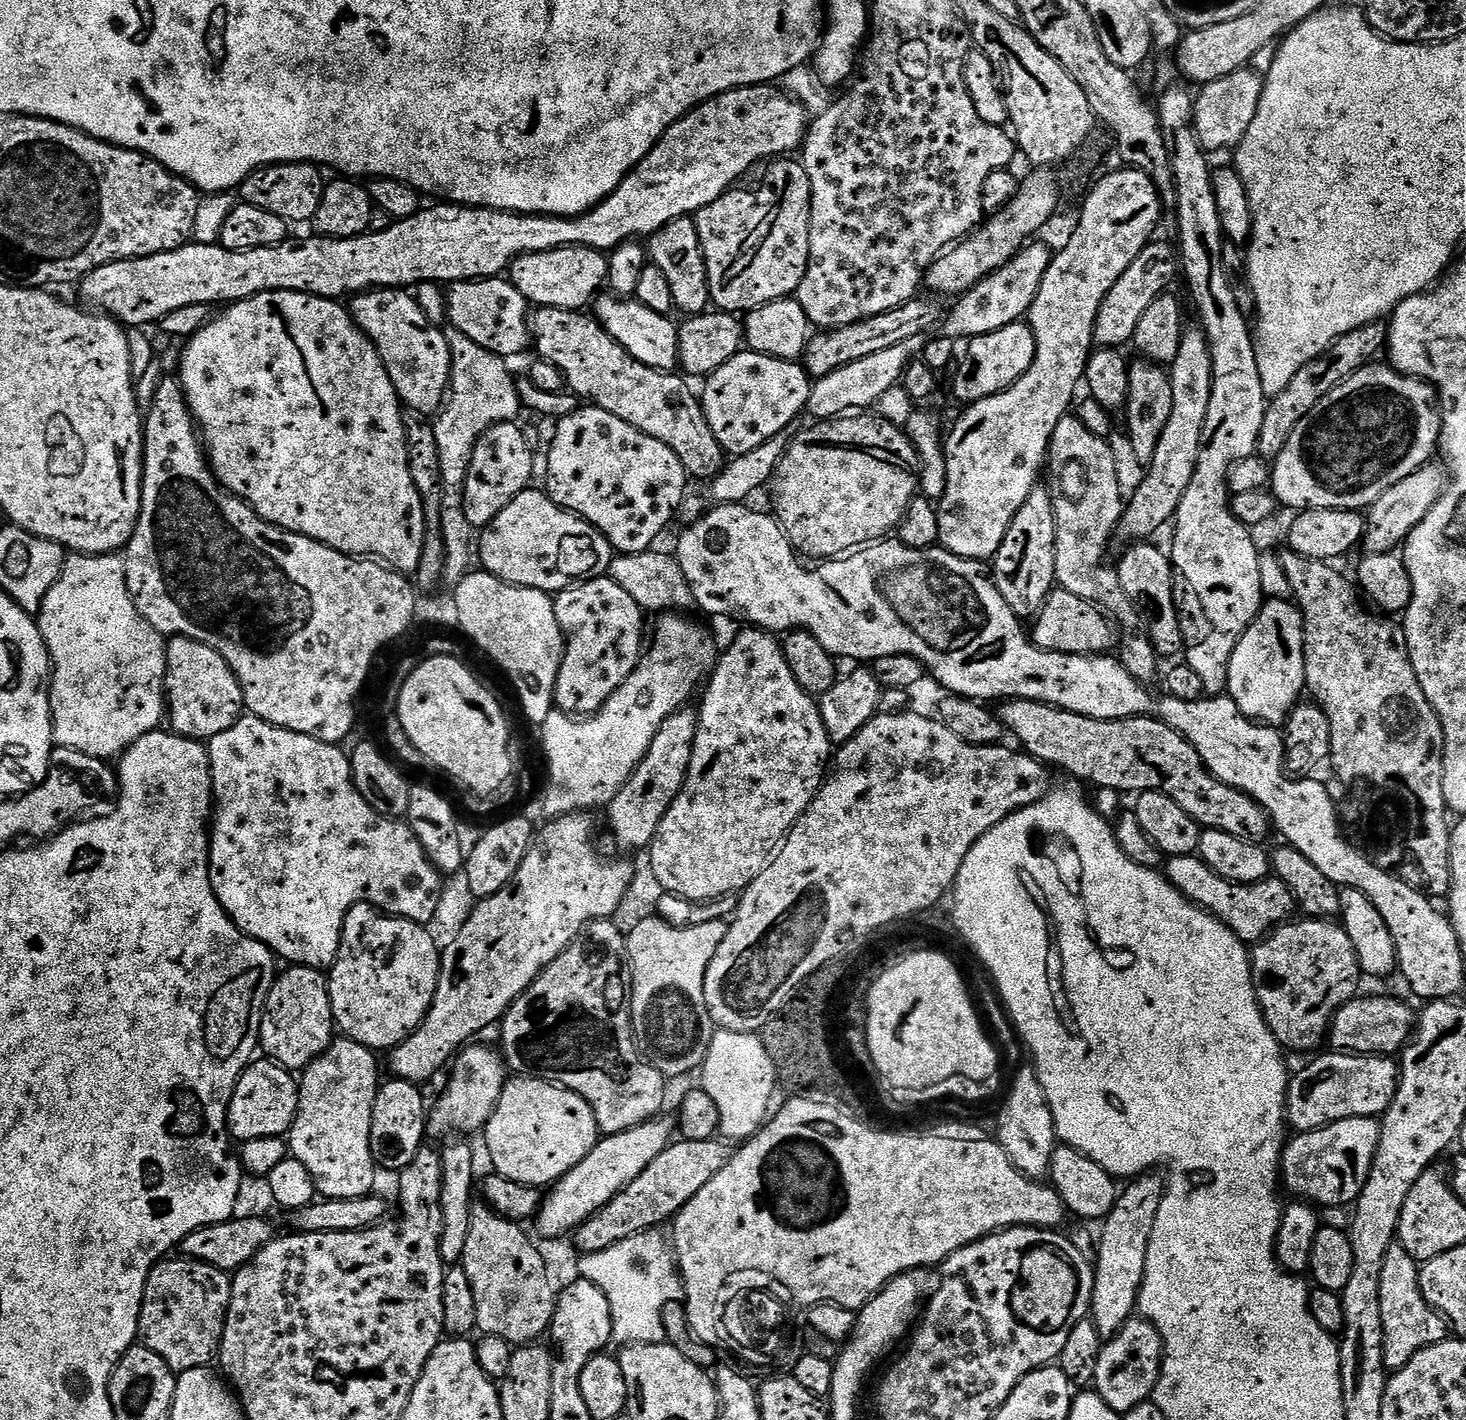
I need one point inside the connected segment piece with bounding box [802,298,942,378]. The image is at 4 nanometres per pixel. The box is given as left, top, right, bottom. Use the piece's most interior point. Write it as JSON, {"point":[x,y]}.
{"point":[830,349]}

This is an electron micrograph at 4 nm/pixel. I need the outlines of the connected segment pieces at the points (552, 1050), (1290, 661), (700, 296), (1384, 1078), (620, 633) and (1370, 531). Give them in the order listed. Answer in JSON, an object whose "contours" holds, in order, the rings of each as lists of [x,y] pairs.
{"contours":[[[[601,918],[585,924],[580,935],[569,944],[567,950],[553,964],[548,965],[540,973],[539,978],[508,1007],[508,1013],[504,1015],[503,1021],[498,1028],[498,1031],[500,1031],[500,1040],[504,1043],[502,1055],[509,1069],[519,1066],[521,1056],[524,1059],[525,1066],[528,1067],[525,1069],[529,1073],[535,1074],[537,1077],[545,1080],[553,1081],[559,1084],[561,1088],[568,1088],[572,1092],[577,1092],[592,1107],[592,1113],[596,1115],[596,1124],[600,1128],[601,1133],[609,1136],[618,1134],[627,1128],[632,1128],[635,1124],[641,1124],[646,1119],[661,1115],[663,1108],[660,1107],[664,1104],[664,1084],[666,1084],[664,1075],[642,1055],[641,1049],[638,1047],[637,1037],[634,1035],[632,1010],[630,1007],[630,961],[628,958],[628,945],[626,943],[625,933],[623,931],[620,933],[619,926],[611,924],[612,922],[611,919]]],[[[1284,598],[1265,599],[1260,613],[1234,646],[1234,654],[1228,663],[1227,695],[1242,715],[1264,726],[1283,725],[1306,692],[1304,619],[1299,607],[1287,602]]],[[[683,216],[647,237],[646,251],[651,267],[662,270],[666,282],[670,282],[670,292],[676,303],[675,311],[684,312],[685,317],[698,316],[709,311],[712,295],[706,274],[706,262],[702,254],[702,242],[698,238],[696,221]]],[[[1328,1050],[1325,1056],[1310,1061],[1297,1076],[1295,1073],[1291,1077],[1284,1103],[1287,1123],[1302,1133],[1317,1132],[1346,1118],[1383,1117],[1390,1102],[1394,1102],[1399,1081],[1400,1069],[1395,1059]]],[[[611,578],[586,580],[567,588],[555,597],[554,603],[564,632],[564,657],[556,679],[555,707],[564,714],[595,714],[639,664],[646,648],[646,613]]],[[[1429,462],[1410,474],[1410,478],[1402,478],[1402,482],[1390,486],[1390,490],[1386,490],[1386,494],[1382,494],[1382,498],[1378,498],[1366,510],[1363,547],[1368,547],[1369,553],[1391,553],[1397,546],[1403,545],[1410,533],[1426,518],[1426,514],[1430,514],[1444,492],[1445,483],[1445,469],[1439,463]]]]}

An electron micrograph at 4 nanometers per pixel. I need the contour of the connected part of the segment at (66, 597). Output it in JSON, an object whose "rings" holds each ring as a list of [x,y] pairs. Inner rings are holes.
{"rings":[[[69,555],[65,564],[62,566],[61,576],[50,587],[49,593],[46,594],[43,602],[40,604],[38,623],[42,638],[48,647],[48,659],[52,661],[50,695],[52,698],[52,738],[55,747],[78,750],[90,758],[98,758],[105,762],[112,762],[123,756],[130,746],[134,746],[134,742],[138,742],[138,738],[157,731],[161,727],[160,719],[165,719],[166,716],[166,697],[164,695],[164,675],[168,669],[166,640],[158,630],[154,630],[154,626],[150,626],[150,622],[146,622],[146,618],[142,618],[142,614],[138,614],[138,610],[130,598],[123,555]]]}

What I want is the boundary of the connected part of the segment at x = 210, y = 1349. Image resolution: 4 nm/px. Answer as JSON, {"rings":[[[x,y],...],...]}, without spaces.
{"rings":[[[165,1258],[148,1276],[140,1311],[139,1343],[154,1350],[179,1374],[207,1368],[219,1357],[226,1314],[230,1306],[232,1276],[212,1264],[191,1258]]]}

